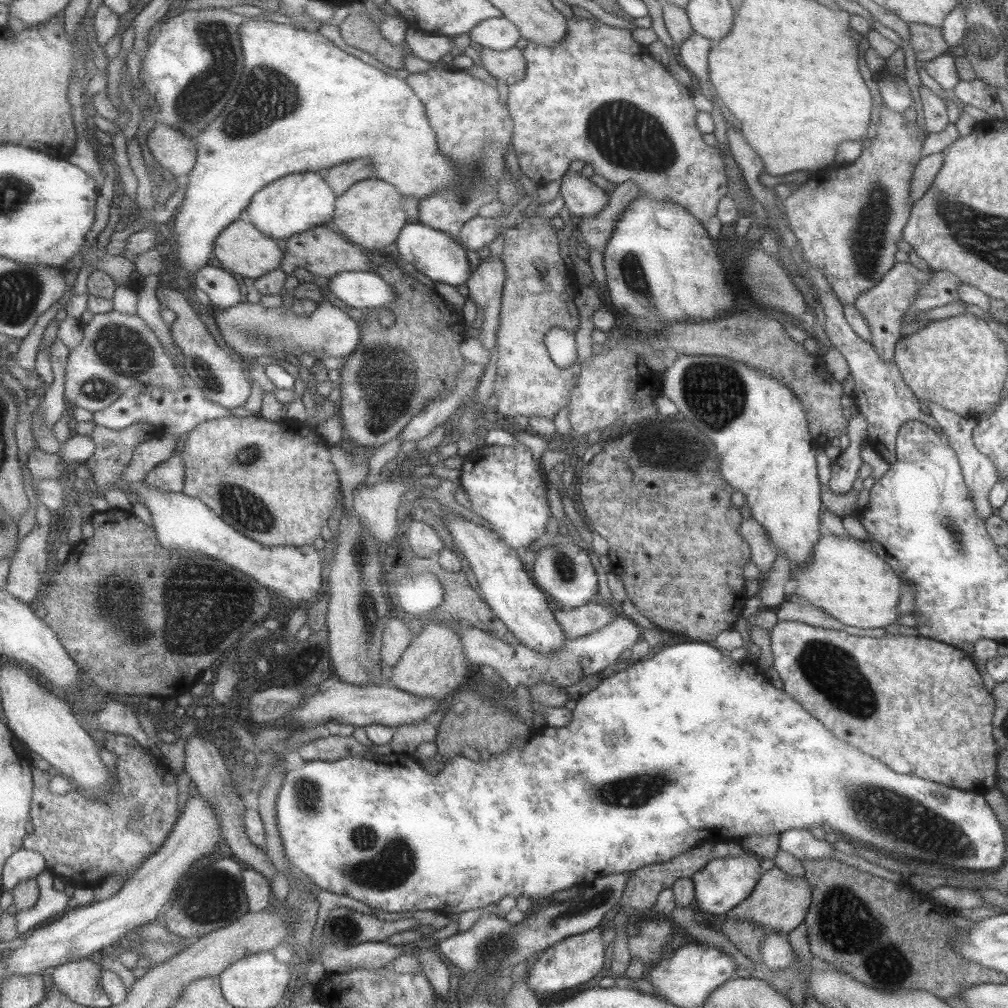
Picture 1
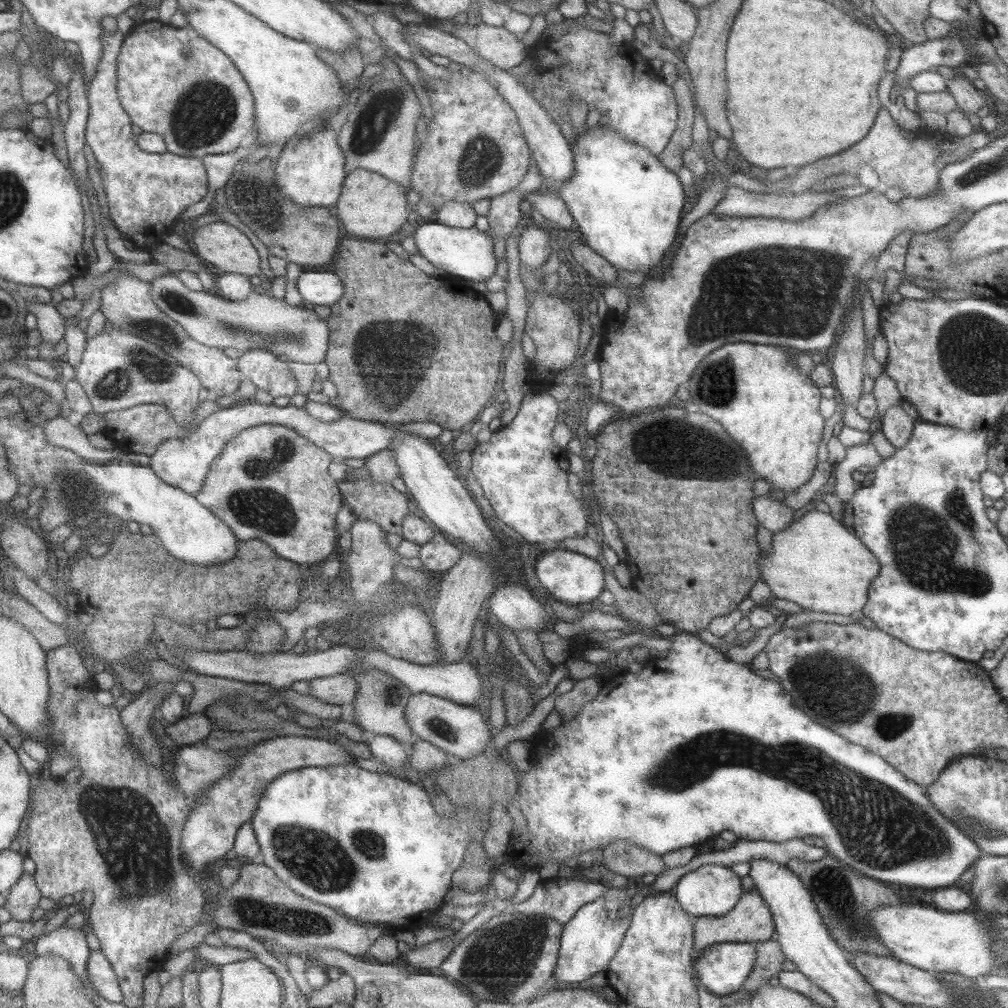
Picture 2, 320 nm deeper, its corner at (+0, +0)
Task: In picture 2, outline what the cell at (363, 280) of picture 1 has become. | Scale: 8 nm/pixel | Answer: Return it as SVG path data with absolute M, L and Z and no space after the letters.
M303 272L297 286L307 303L331 306L345 294L345 285L334 272Z

